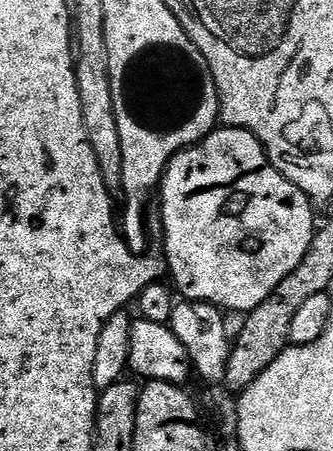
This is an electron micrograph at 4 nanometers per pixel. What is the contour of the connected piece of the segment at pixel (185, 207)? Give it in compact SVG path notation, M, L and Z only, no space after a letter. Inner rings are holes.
M220 126L203 138L201 142L195 143L192 147L187 147L183 151L178 151L169 161L167 172L163 174L162 191L163 209L161 209L161 216L163 218L163 230L161 238L163 238L163 249L161 251L166 258L169 279L174 290L184 300L212 303L213 306L222 308L227 313L230 313L230 311L246 313L257 309L257 305L261 305L261 301L265 301L265 297L272 295L277 289L277 285L281 285L281 281L285 281L285 277L289 277L289 273L293 273L293 269L297 269L297 265L301 265L301 257L305 257L305 253L309 249L317 230L317 222L315 223L316 208L308 199L307 194L271 164L271 158L267 156L267 150L264 149L262 141L256 135L248 131L242 131L239 127Z

